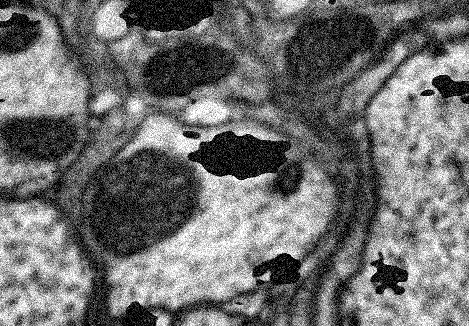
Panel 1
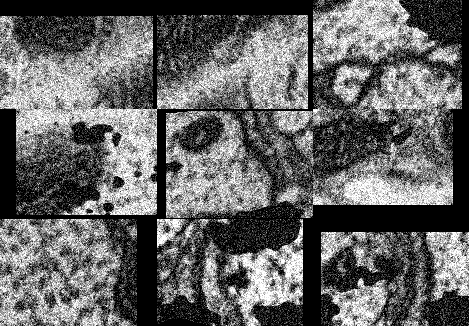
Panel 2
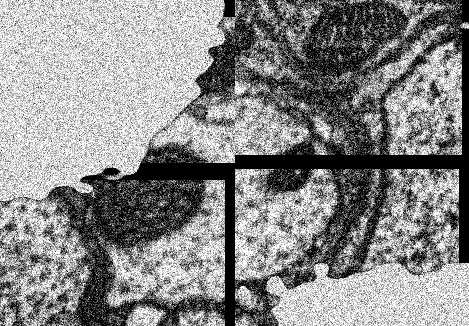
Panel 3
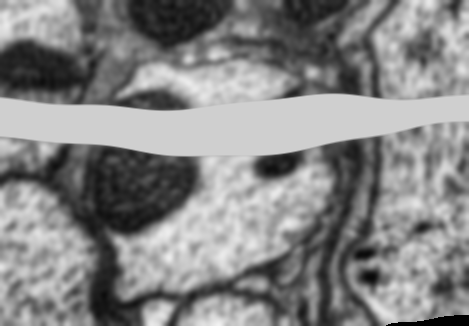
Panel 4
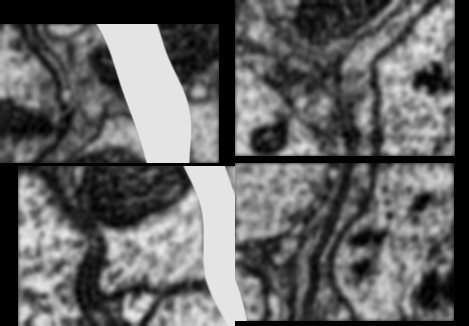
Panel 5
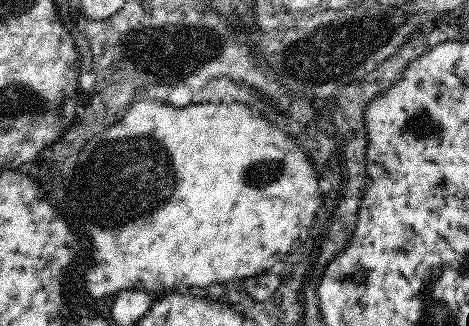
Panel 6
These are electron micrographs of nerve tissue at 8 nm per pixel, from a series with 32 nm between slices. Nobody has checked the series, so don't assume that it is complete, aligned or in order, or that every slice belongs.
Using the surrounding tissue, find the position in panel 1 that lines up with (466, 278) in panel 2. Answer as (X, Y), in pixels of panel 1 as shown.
(410, 195)

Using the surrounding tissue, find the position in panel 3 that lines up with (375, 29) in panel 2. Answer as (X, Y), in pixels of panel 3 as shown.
(179, 271)

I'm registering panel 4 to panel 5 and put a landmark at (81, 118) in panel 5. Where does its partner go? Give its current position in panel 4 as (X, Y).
(105, 66)

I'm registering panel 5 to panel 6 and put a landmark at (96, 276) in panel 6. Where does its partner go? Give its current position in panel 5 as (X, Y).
(103, 276)

